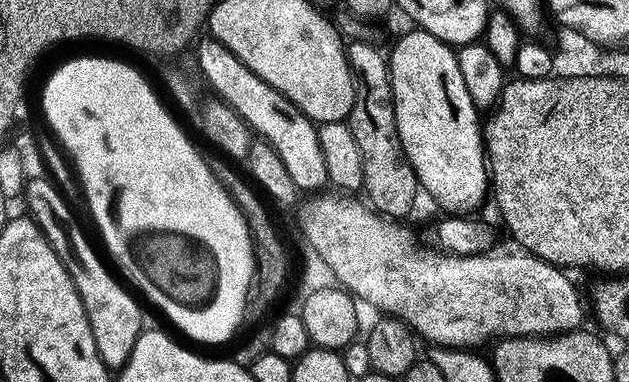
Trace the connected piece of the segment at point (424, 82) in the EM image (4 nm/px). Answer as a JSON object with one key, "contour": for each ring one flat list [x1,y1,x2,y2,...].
{"contour":[[423,31,415,32,416,33,406,34,405,37,393,47,392,53,390,52,392,94,396,100,396,126,400,132,400,148,403,149,405,158,409,165,420,165,419,173,424,173,424,179,420,185,426,181,448,181,448,177,452,177,452,181,460,181,460,177,464,177,464,173,472,173,472,177,480,177,480,151,484,148,482,113,481,110,472,113,472,109,476,104,470,95,469,89,466,88,466,79,462,79,462,67,460,66,460,59,457,50,446,42,439,41,434,35,430,35]]}

